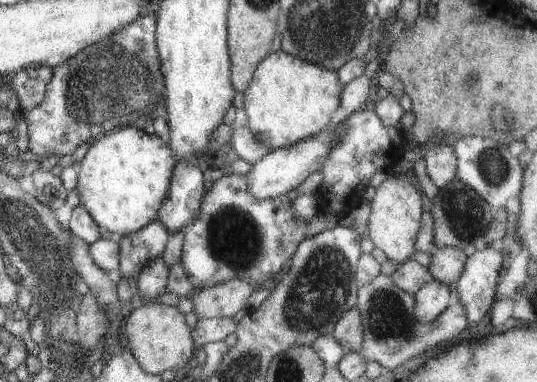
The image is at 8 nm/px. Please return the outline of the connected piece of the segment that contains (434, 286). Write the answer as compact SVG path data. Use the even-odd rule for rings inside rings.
M429 278L428 282L415 295L414 318L419 323L432 322L452 303L452 287Z

